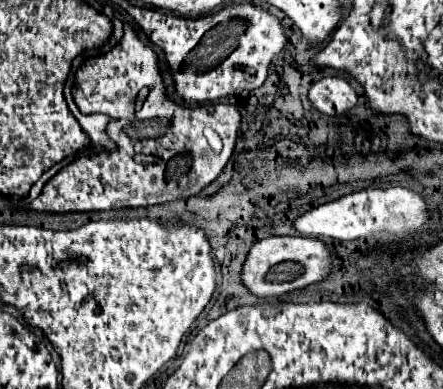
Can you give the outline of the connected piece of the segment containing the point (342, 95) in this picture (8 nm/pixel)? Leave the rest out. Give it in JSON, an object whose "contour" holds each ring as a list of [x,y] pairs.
{"contour":[[[325,77],[309,91],[311,103],[325,115],[339,115],[355,105],[355,91],[343,77]]]}

